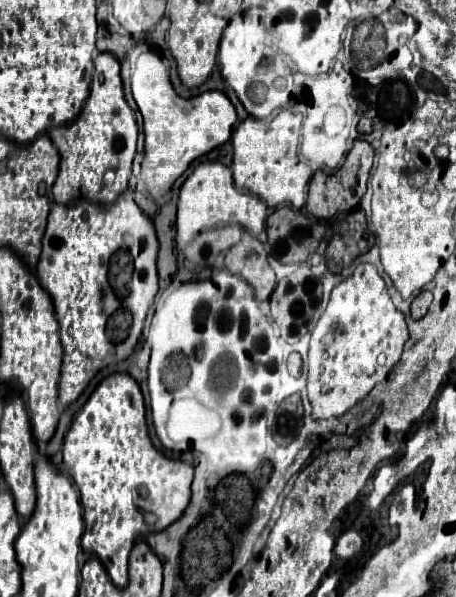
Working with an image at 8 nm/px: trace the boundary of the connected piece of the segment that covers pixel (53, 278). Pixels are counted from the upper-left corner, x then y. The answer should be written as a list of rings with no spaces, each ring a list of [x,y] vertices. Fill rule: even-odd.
[[[124,192],[118,202],[110,204],[110,206],[98,206],[98,204],[92,204],[92,202],[78,202],[78,204],[70,204],[70,206],[60,206],[60,204],[52,204],[52,210],[50,210],[50,216],[48,216],[48,226],[46,226],[46,232],[44,232],[44,238],[42,238],[42,256],[38,260],[38,266],[36,266],[36,274],[38,274],[38,280],[42,284],[42,288],[50,294],[52,302],[54,302],[54,310],[56,310],[56,316],[58,316],[58,322],[60,322],[60,334],[62,334],[62,344],[64,344],[64,358],[62,358],[62,376],[60,376],[60,404],[62,406],[68,406],[72,404],[82,392],[84,388],[90,384],[90,380],[96,376],[96,372],[100,372],[102,368],[110,366],[110,364],[116,364],[116,362],[122,362],[126,360],[132,350],[136,348],[138,344],[138,338],[142,334],[142,328],[144,328],[144,320],[146,320],[146,312],[158,292],[158,272],[156,272],[156,252],[158,252],[158,240],[156,240],[156,232],[154,232],[154,226],[152,226],[152,220],[138,208],[138,204],[134,202],[132,194],[130,192]],[[114,316],[114,326],[110,326],[110,318]]]

